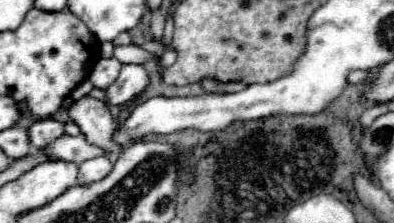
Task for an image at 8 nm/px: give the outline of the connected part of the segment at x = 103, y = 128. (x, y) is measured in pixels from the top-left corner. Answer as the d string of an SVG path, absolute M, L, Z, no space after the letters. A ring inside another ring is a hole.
M83 96L75 100L67 108L67 112L69 112L69 118L81 128L81 132L91 144L105 148L107 154L111 156L119 156L119 152L123 152L123 148L119 144L113 144L111 140L117 128L117 122L113 120L105 102L95 100L91 96Z

